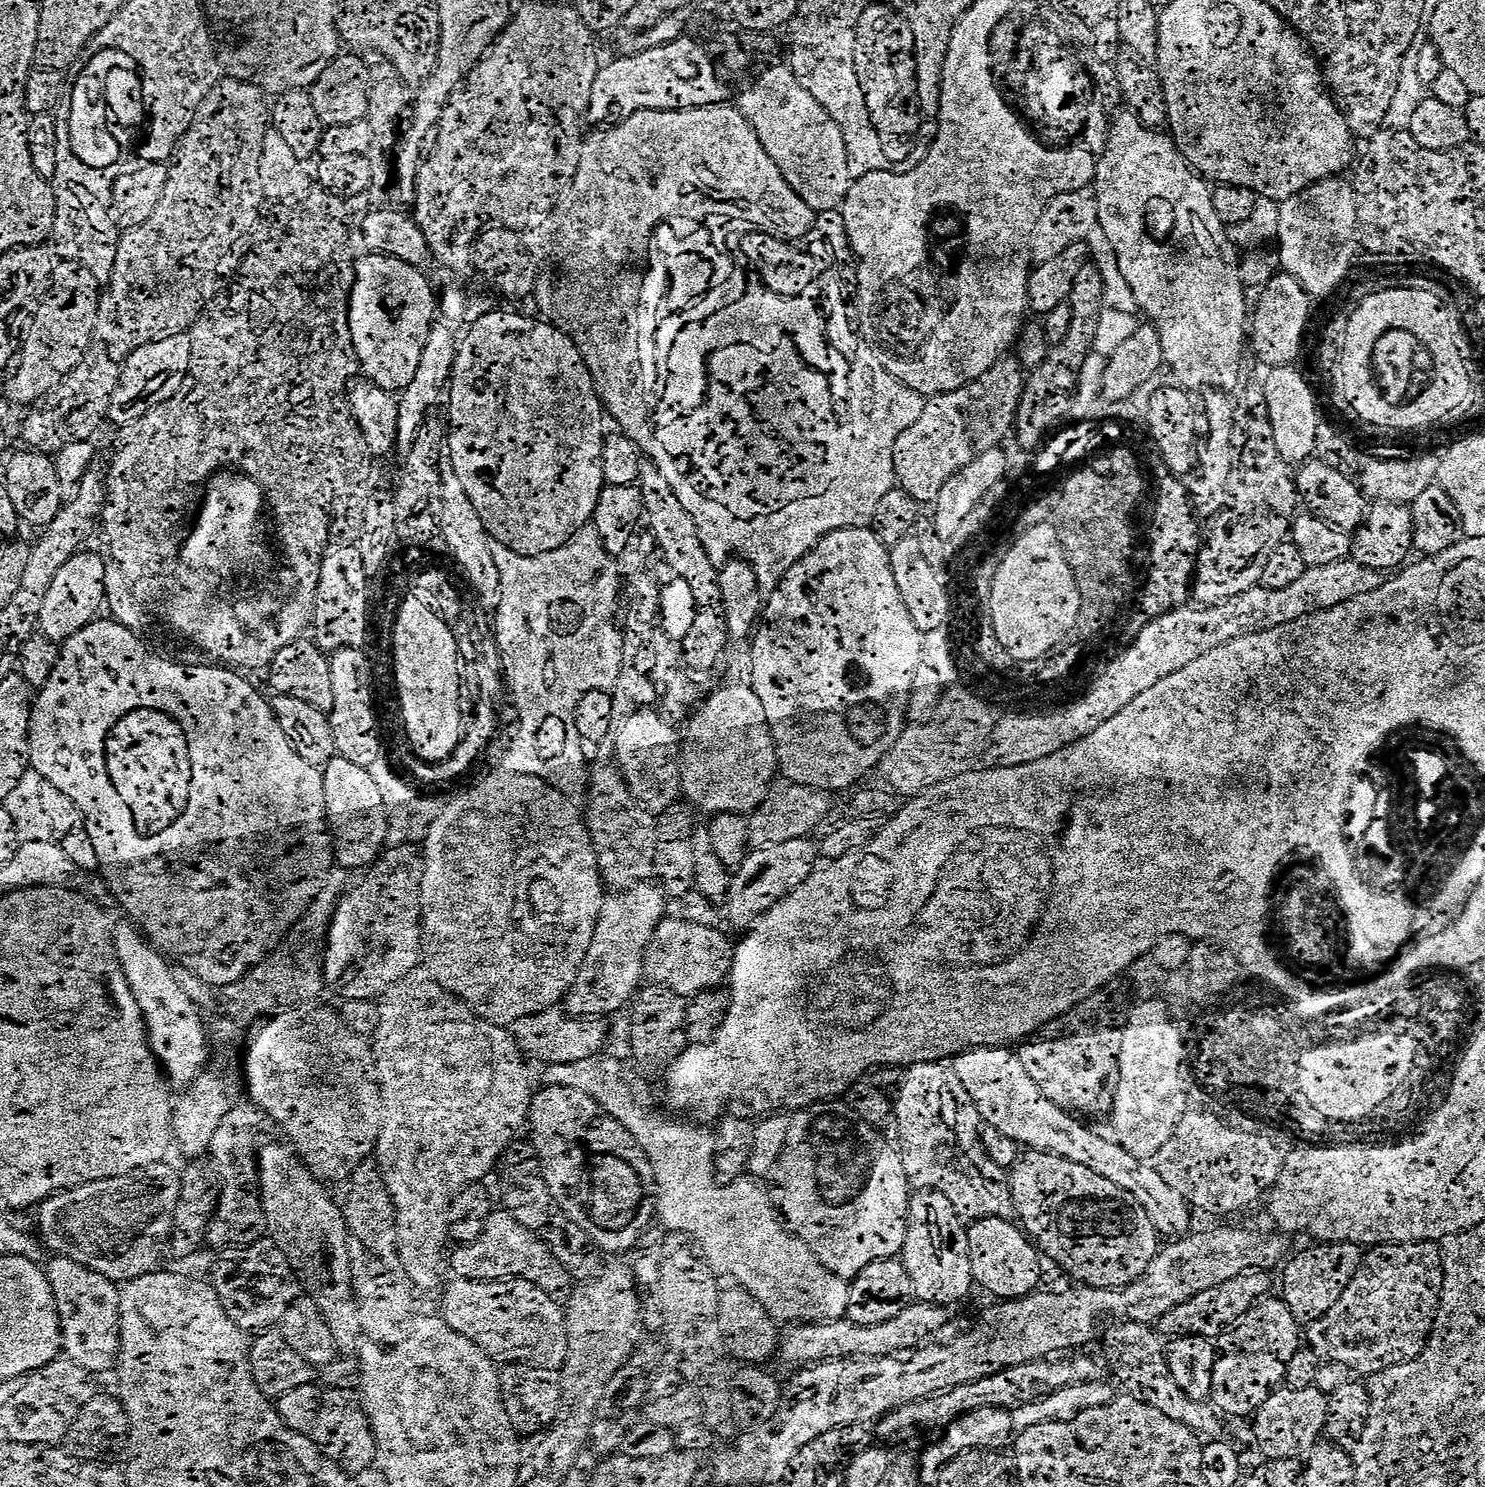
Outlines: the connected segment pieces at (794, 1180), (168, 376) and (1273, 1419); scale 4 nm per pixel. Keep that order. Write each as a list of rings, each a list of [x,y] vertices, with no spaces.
[[[821,1102],[819,1104],[811,1104],[809,1108],[799,1109],[795,1113],[794,1122],[790,1126],[790,1134],[786,1134],[786,1150],[782,1150],[782,1158],[778,1158],[778,1166],[774,1173],[774,1181],[776,1180],[776,1189],[771,1189],[770,1195],[772,1203],[783,1223],[786,1225],[789,1233],[796,1236],[802,1242],[806,1242],[806,1246],[818,1258],[818,1262],[822,1262],[822,1266],[826,1266],[826,1270],[830,1270],[836,1276],[841,1276],[844,1280],[851,1282],[856,1275],[862,1270],[866,1270],[866,1266],[870,1266],[870,1262],[878,1262],[879,1260],[891,1260],[899,1257],[904,1251],[904,1243],[906,1242],[906,1230],[908,1229],[908,1202],[910,1199],[910,1191],[908,1192],[908,1176],[909,1169],[904,1166],[904,1157],[895,1147],[892,1148],[885,1137],[879,1136],[874,1129],[866,1126],[866,1122],[862,1122],[848,1108],[844,1102]]]
[[[188,334],[162,338],[131,352],[120,369],[118,390],[114,390],[114,398],[110,398],[108,420],[116,426],[138,422],[138,418],[174,398],[188,374],[191,361],[192,337]]]
[[[1284,1386],[1273,1392],[1270,1398],[1255,1413],[1256,1440],[1260,1443],[1260,1452],[1265,1461],[1300,1460],[1307,1457],[1315,1444],[1321,1443],[1326,1426],[1326,1406],[1328,1397],[1316,1387],[1306,1390],[1294,1390]]]

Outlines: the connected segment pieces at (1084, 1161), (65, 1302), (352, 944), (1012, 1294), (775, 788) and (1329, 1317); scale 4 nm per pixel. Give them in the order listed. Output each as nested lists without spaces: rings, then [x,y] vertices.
[[[1011,1047],[969,1048],[967,1052],[961,1052],[955,1057],[954,1067],[958,1078],[962,1078],[962,1086],[966,1086],[970,1098],[974,1098],[974,1106],[978,1106],[980,1119],[985,1125],[992,1124],[994,1131],[1001,1132],[1006,1139],[1013,1140],[1016,1144],[1025,1144],[1032,1152],[1049,1152],[1051,1156],[1061,1156],[1070,1162],[1078,1162],[1078,1166],[1086,1166],[1086,1170],[1102,1174],[1102,1178],[1114,1182],[1114,1186],[1122,1186],[1122,1190],[1126,1190],[1126,1194],[1130,1194],[1144,1207],[1146,1214],[1150,1214],[1152,1227],[1159,1235],[1161,1232],[1164,1236],[1172,1236],[1168,1238],[1183,1238],[1193,1231],[1193,1209],[1186,1202],[1186,1198],[1178,1194],[1178,1190],[1172,1189],[1162,1179],[1162,1174],[1158,1174],[1156,1167],[1149,1161],[1134,1158],[1134,1154],[1116,1143],[1115,1139],[1108,1137],[1107,1140],[1106,1137],[1099,1136],[1094,1129],[1084,1125],[1087,1123],[1083,1119],[1077,1118],[1073,1113],[1063,1112],[1061,1108],[1054,1106],[1054,1102],[1050,1102],[1050,1098],[1046,1098],[1046,1094],[1038,1090],[1034,1078],[1026,1074],[1019,1055]]]
[[[64,1256],[52,1258],[46,1264],[46,1271],[60,1315],[63,1355],[93,1374],[108,1372],[111,1368],[113,1371],[120,1358],[121,1289],[117,1281],[94,1274],[94,1270]]]
[[[417,845],[388,846],[380,859],[367,869],[364,881],[357,888],[349,887],[341,895],[340,905],[328,928],[324,945],[324,983],[327,991],[345,1000],[376,1000],[387,988],[417,971],[422,964],[420,951],[420,887],[424,873],[424,854]]]
[[[990,1214],[985,1220],[977,1220],[968,1228],[972,1279],[979,1287],[981,1284],[990,1295],[996,1296],[992,1298],[1000,1302],[1022,1300],[1041,1287],[1041,1253],[1013,1221],[1012,1224],[996,1214]]]
[[[783,778],[777,779],[768,788],[766,798],[748,816],[750,842],[753,849],[778,846],[782,842],[794,842],[811,837],[812,831],[828,819],[828,811],[834,807],[829,793],[818,788],[795,784]]]
[[[1423,1240],[1413,1244],[1377,1244],[1364,1252],[1364,1260],[1360,1263],[1358,1274],[1354,1274],[1350,1286],[1346,1286],[1346,1290],[1342,1290],[1342,1298],[1338,1298],[1338,1302],[1334,1302],[1333,1308],[1326,1310],[1326,1314],[1322,1314],[1322,1318],[1318,1318],[1313,1324],[1307,1325],[1306,1330],[1312,1333],[1312,1344],[1316,1344],[1316,1352],[1320,1352],[1320,1356],[1332,1356],[1332,1363],[1341,1363],[1342,1366],[1348,1368],[1349,1373],[1356,1375],[1357,1372],[1360,1375],[1357,1377],[1371,1378],[1377,1376],[1382,1370],[1390,1370],[1390,1366],[1405,1364],[1414,1358],[1418,1358],[1418,1354],[1422,1354],[1422,1350],[1432,1333],[1432,1325],[1436,1323],[1436,1311],[1440,1308],[1440,1295],[1443,1285],[1444,1263],[1442,1262],[1439,1243]]]

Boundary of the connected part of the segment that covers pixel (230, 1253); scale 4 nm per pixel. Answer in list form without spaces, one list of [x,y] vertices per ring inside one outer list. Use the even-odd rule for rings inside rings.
[[[265,1238],[245,1248],[226,1248],[219,1253],[212,1268],[210,1283],[218,1294],[230,1322],[246,1334],[275,1329],[286,1310],[302,1296],[302,1285],[286,1254],[276,1241]]]

